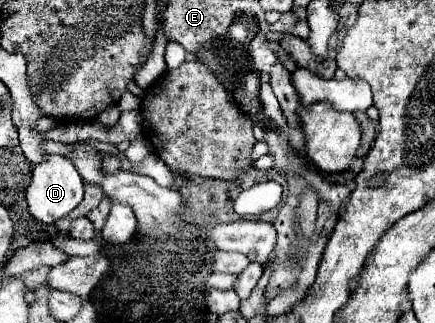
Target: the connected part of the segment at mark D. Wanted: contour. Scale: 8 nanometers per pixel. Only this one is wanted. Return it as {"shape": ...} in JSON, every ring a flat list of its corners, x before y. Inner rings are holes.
{"shape":[[46,155,42,163,38,163,32,171,32,181,26,189,28,211,42,223,54,223,68,215,84,197,84,183,78,175,74,163,62,155]]}

